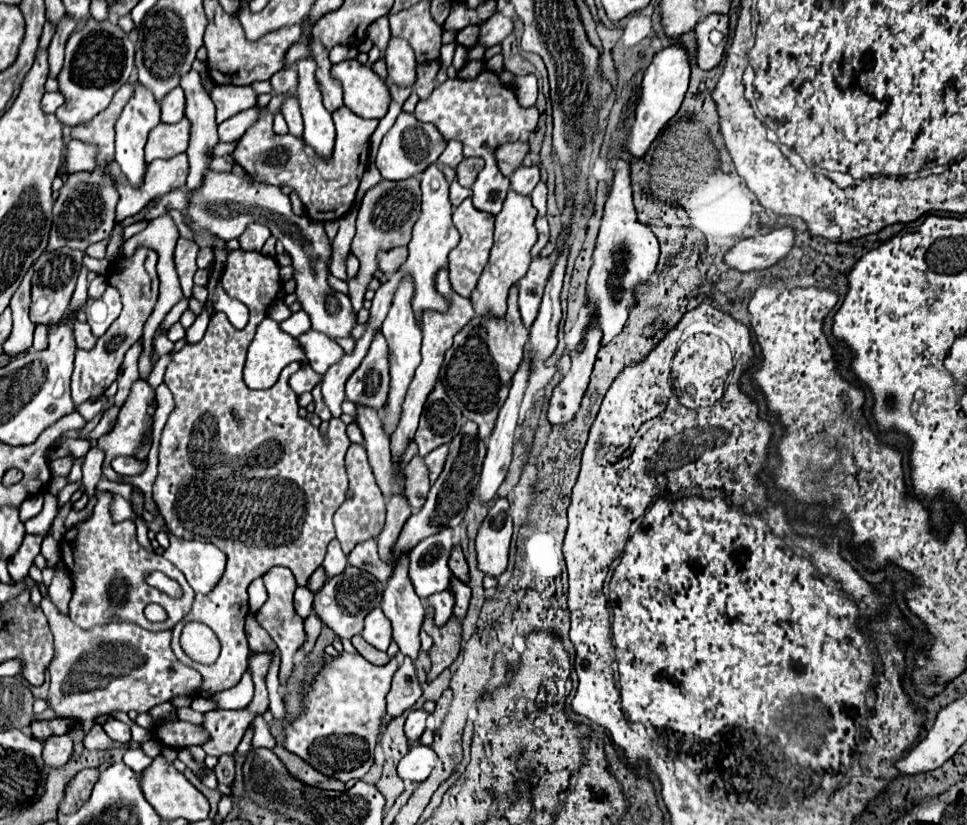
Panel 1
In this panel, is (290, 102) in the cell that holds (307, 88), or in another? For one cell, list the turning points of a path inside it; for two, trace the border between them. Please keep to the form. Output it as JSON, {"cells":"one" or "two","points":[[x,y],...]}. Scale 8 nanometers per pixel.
{"cells":"two","points":[[295,94],[298,100],[298,107],[300,107],[301,116],[304,124],[302,137]]}

